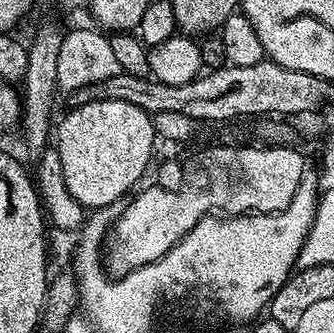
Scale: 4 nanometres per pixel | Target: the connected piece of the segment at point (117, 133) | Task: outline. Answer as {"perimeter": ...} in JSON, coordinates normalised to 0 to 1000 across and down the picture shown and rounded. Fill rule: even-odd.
{"perimeter":[[[365,303],[266,306],[207,327],[198,342],[168,372],[168,441],[180,462],[180,498],[192,498],[192,559],[204,559],[204,583],[216,583],[216,595],[228,595],[249,625],[317,625],[347,610],[437,517],[467,435],[455,348],[419,321]]]}

